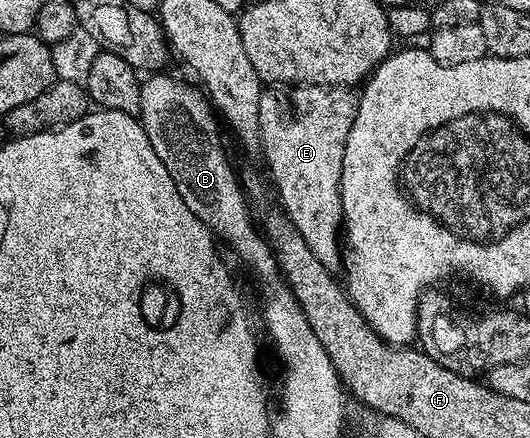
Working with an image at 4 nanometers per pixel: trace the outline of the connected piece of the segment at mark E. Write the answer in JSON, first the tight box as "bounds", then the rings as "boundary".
{"bounds":[261,85,357,271],"boundary":[[[299,85],[292,89],[295,90],[291,93],[291,110],[286,113],[279,109],[269,117],[270,124],[272,121],[283,125],[283,129],[264,128],[261,153],[267,156],[278,200],[297,231],[301,231],[301,239],[309,243],[309,251],[321,259],[326,269],[335,271],[341,265],[341,230],[345,225],[343,160],[357,97],[347,87]]]}

